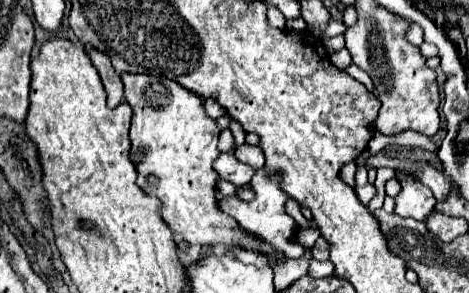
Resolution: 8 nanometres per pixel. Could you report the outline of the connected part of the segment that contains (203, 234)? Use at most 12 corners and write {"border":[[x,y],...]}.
{"border":[[121,73],[137,183],[187,243],[251,247],[217,205],[221,129],[195,93]]}

